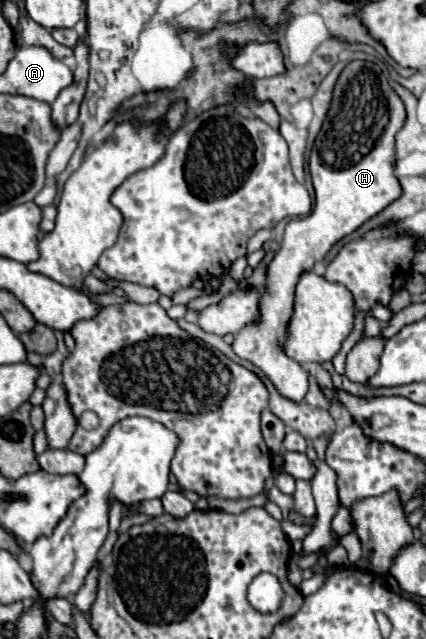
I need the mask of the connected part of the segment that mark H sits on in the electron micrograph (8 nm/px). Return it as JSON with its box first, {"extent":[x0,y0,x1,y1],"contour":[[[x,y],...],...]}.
{"extent":[232,62,406,402],"contour":[[[348,62],[338,76],[330,110],[308,158],[316,196],[314,208],[306,218],[294,218],[288,222],[280,250],[268,266],[268,278],[264,282],[266,292],[260,304],[260,322],[240,330],[232,344],[234,352],[242,360],[250,360],[258,366],[276,390],[292,402],[302,402],[308,392],[308,374],[280,348],[292,316],[294,286],[300,274],[310,270],[314,262],[322,260],[340,238],[360,228],[366,220],[402,196],[402,186],[394,174],[394,136],[404,122],[406,108],[400,96],[392,90],[388,72],[374,62]]]}

